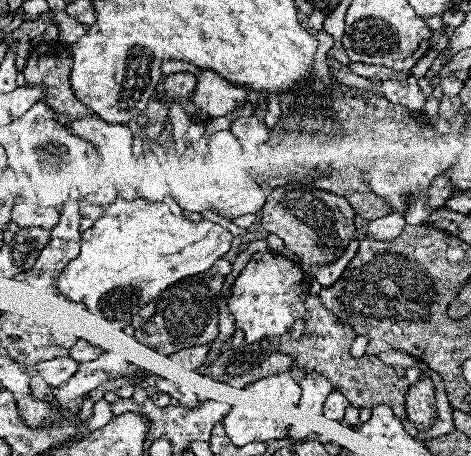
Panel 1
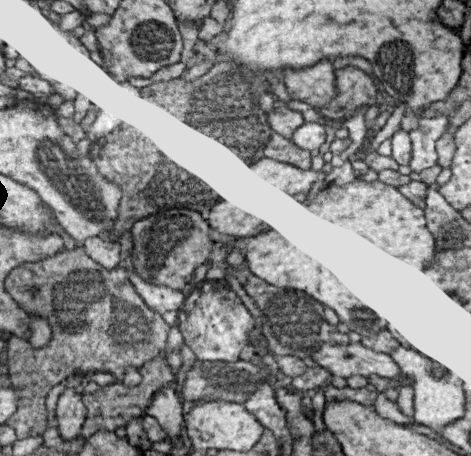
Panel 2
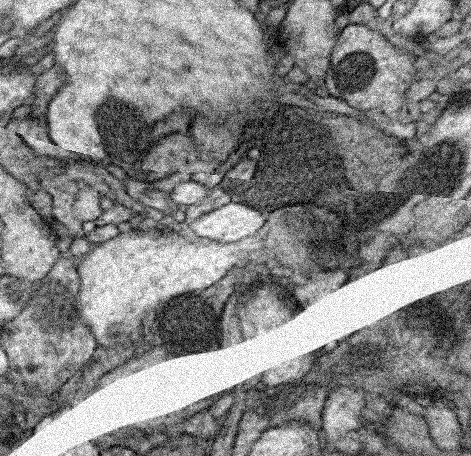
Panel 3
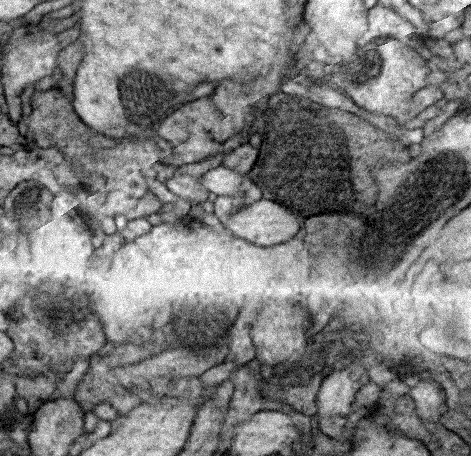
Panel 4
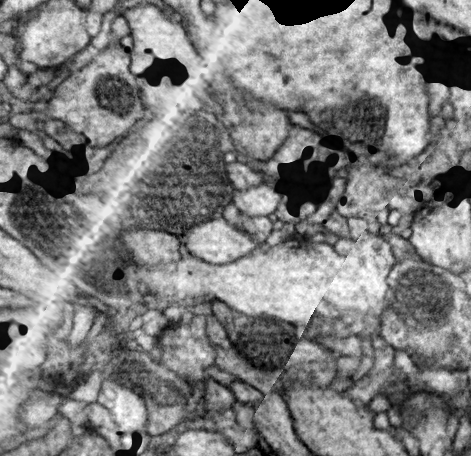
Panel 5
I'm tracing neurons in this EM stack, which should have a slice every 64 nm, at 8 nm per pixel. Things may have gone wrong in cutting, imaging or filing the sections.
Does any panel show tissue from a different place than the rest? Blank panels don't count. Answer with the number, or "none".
none

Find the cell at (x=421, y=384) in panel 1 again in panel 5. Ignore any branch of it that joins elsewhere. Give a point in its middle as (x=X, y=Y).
(x=42, y=407)

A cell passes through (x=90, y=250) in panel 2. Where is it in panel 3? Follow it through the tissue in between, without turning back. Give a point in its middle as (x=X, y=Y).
(x=370, y=256)

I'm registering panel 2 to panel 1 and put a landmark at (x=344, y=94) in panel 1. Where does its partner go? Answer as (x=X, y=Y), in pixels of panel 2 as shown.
(x=186, y=93)

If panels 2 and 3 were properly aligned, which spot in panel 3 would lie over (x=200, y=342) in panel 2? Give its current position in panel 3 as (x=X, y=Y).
(x=299, y=366)

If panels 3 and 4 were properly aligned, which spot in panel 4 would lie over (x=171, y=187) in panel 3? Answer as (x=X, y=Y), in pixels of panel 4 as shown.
(x=199, y=172)

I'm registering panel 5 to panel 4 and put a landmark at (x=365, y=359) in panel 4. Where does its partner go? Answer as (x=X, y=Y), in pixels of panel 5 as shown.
(x=100, y=378)

